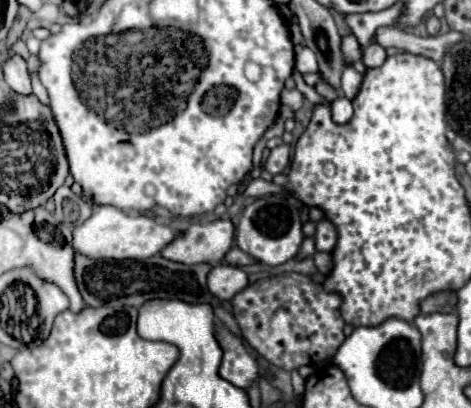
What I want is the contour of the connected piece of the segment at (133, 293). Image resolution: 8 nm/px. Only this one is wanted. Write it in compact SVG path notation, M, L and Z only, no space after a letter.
M74 254L74 280L86 306L144 306L150 300L182 300L188 304L212 304L212 294L206 288L206 274L210 264L176 264L164 260L160 254L148 260L96 260Z

